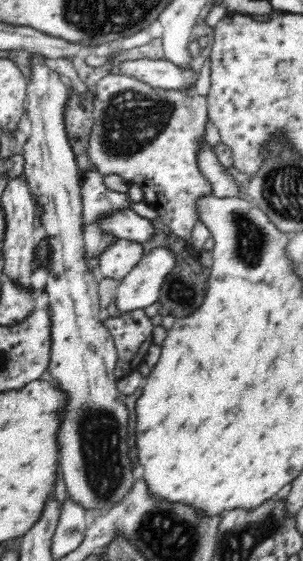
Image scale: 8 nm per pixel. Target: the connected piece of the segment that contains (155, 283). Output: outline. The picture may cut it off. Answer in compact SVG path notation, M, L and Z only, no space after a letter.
M154 248L120 280L114 299L119 312L144 309L156 302L165 275L174 265L174 254L167 248Z

